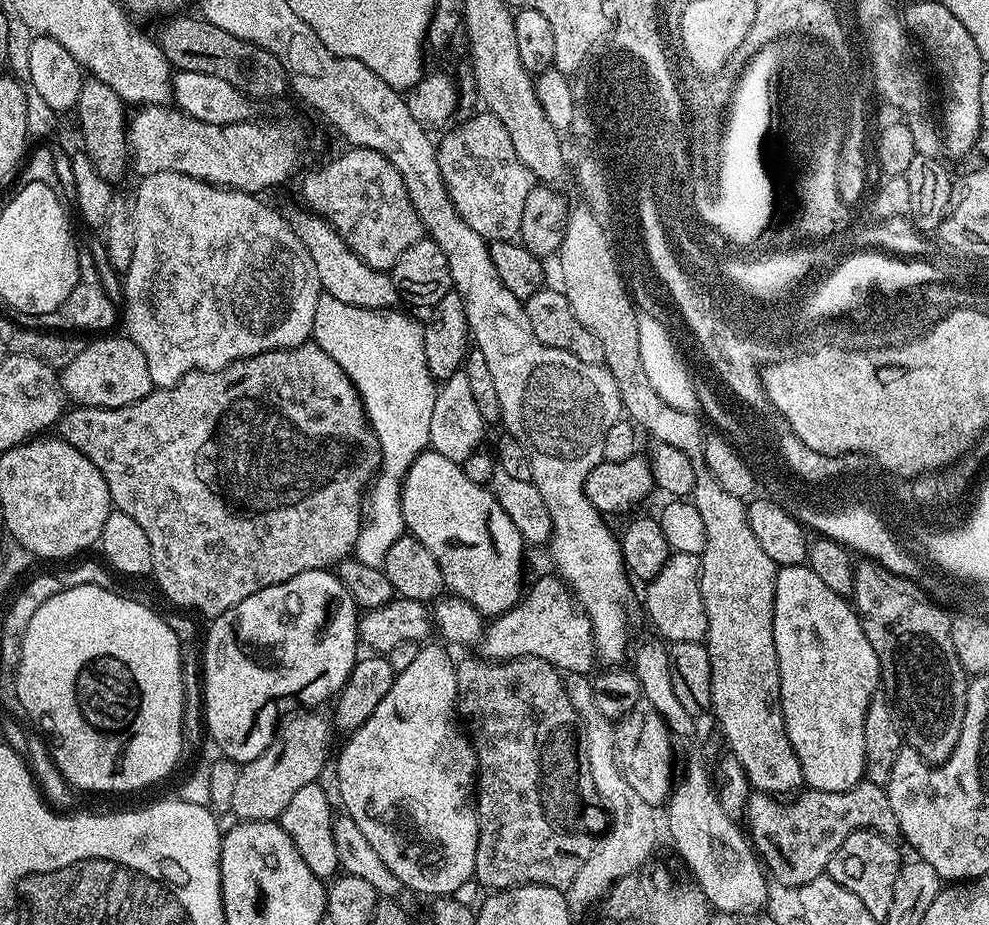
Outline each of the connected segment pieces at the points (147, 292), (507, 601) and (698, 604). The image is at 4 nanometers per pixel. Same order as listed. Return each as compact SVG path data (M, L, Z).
M163 172L162 174L150 174L143 177L139 181L140 185L134 188L137 205L135 207L135 247L134 256L130 261L130 266L123 273L124 278L124 304L122 300L122 320L128 323L126 335L128 339L133 340L138 346L138 350L142 350L142 354L146 354L146 362L150 366L150 378L156 388L169 388L178 383L186 374L191 372L217 372L226 366L230 366L236 360L245 360L251 356L257 356L263 352L273 352L279 348L296 348L299 344L309 343L312 335L312 327L314 326L314 310L318 310L318 298L322 295L322 289L318 282L318 270L314 270L314 261L310 259L310 250L306 250L306 246L302 246L302 238L298 238L298 234L294 234L292 227L288 225L287 219L283 215L280 216L268 204L260 201L259 195L250 192L236 192L232 188L217 188L215 184L207 184L205 180L198 178L190 178L186 174L178 174L177 172Z
M433 450L419 452L402 479L400 505L405 529L434 554L451 595L470 602L484 618L498 617L520 603L525 540L492 491L470 482L459 463Z
M672 552L666 566L658 570L653 580L647 581L645 588L648 589L644 592L644 608L648 611L649 622L656 627L657 637L674 644L701 642L707 637L708 615L700 589L699 556Z

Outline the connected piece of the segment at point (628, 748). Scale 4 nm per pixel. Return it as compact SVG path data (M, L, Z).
M641 702L636 705L629 716L625 716L615 725L615 729L616 758L620 761L620 769L626 782L630 782L631 788L642 797L642 802L653 806L663 805L674 787L674 776L672 780L672 743L674 740L668 727L664 725L664 719L658 714L658 710L654 710L646 702Z

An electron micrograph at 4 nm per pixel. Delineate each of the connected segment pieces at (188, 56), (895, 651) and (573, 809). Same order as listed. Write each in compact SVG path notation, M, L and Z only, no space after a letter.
M176 14L158 35L158 43L162 54L172 63L176 72L197 72L198 74L214 74L214 78L222 78L222 82L230 82L238 90L252 97L253 101L272 100L285 91L289 91L288 75L270 50L262 50L262 46L254 46L242 38L234 38L227 30L206 22L199 15L180 16Z
M867 558L861 559L854 567L854 590L850 600L860 617L866 639L870 646L874 646L874 654L878 654L882 688L892 701L903 743L918 750L928 764L939 766L946 763L958 746L970 683L969 673L958 662L958 654L954 654L954 642L950 638L952 616L944 613L947 611L925 596L914 582L898 574L890 574L890 570Z
M533 656L499 662L489 662L483 658L475 659L464 661L461 659L456 665L456 710L471 739L478 765L478 791L475 793L474 803L476 819L480 822L480 833L478 834L474 879L484 890L519 888L521 884L541 884L561 890L567 889L568 884L574 882L578 870L586 866L590 854L594 854L596 843L608 831L610 821L608 812L598 798L598 790L594 790L594 778L590 778L590 762L586 758L580 719L564 689L564 676L553 664L547 664L545 660L539 660Z

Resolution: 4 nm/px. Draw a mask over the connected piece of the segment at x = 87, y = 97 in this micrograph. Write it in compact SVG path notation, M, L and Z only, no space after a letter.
M95 78L85 79L80 85L78 102L74 109L74 115L80 119L80 132L84 135L83 151L98 166L98 174L109 182L117 182L127 173L130 168L130 153L128 150L128 126L126 123L126 105L124 101L106 86L106 82Z

